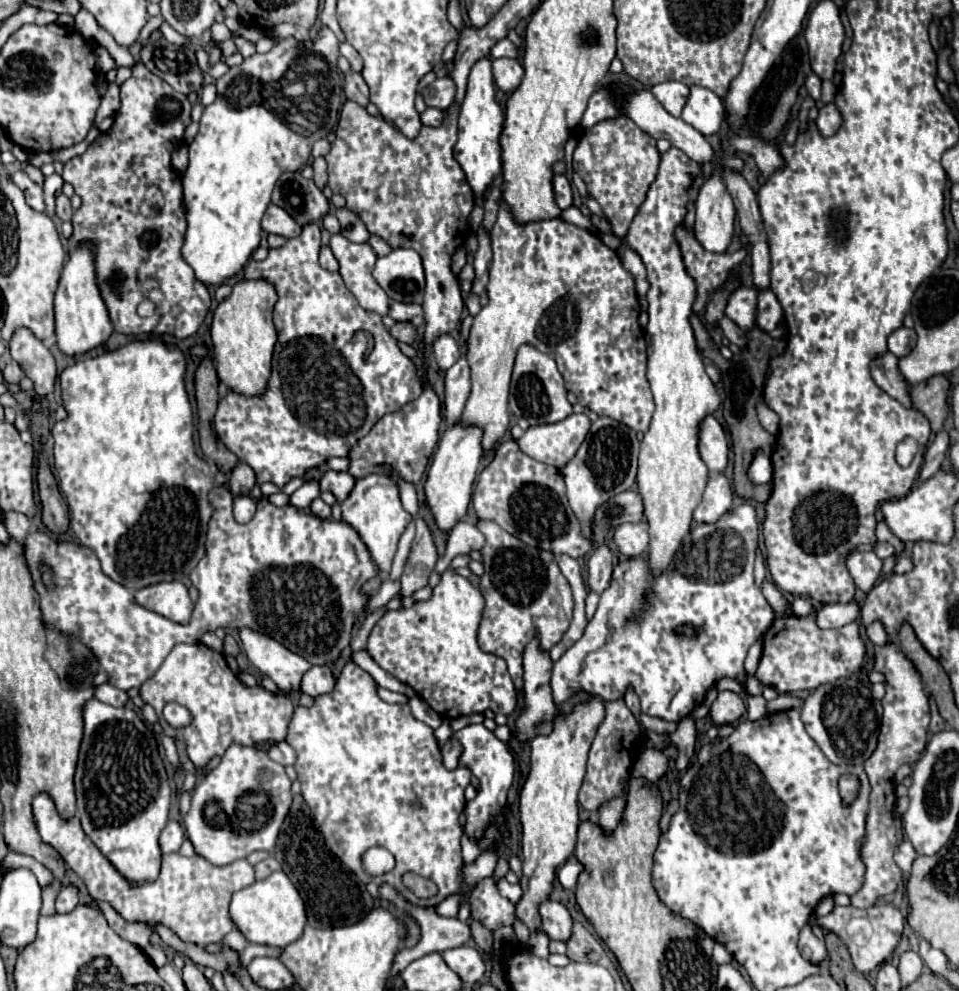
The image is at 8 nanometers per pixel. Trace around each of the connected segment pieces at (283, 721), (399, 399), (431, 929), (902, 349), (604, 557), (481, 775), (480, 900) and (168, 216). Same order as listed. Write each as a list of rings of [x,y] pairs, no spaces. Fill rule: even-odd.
[[[202,643],[176,645],[160,669],[140,687],[140,697],[154,707],[168,737],[186,741],[188,757],[198,767],[208,765],[214,755],[224,755],[232,743],[258,745],[264,741],[284,741],[288,723],[294,713],[290,697],[270,693],[260,685],[246,687],[230,671],[224,655]],[[170,701],[180,703],[190,711],[192,723],[188,727],[168,727],[166,719],[162,717],[162,709]]]
[[[308,223],[298,237],[288,239],[278,249],[270,249],[270,255],[264,261],[248,261],[244,267],[244,279],[264,279],[274,285],[278,293],[278,301],[274,305],[278,343],[274,347],[272,377],[266,393],[260,397],[244,397],[232,391],[222,397],[214,417],[214,427],[222,443],[242,463],[248,463],[254,469],[258,483],[270,481],[284,487],[292,477],[302,477],[304,471],[324,465],[328,457],[344,457],[380,417],[400,411],[422,393],[416,365],[398,349],[396,339],[382,325],[382,317],[358,305],[340,273],[330,273],[318,265],[318,251],[320,227],[316,223]],[[360,329],[374,337],[374,347],[368,355],[362,347],[352,343],[354,333]]]
[[[382,885],[382,887],[380,887],[380,893],[382,893],[382,897],[384,897],[386,901],[390,901],[390,903],[394,903],[394,905],[402,905],[402,909],[408,911],[410,915],[414,915],[414,917],[420,921],[420,927],[422,927],[422,939],[420,939],[420,943],[418,943],[416,947],[412,947],[412,949],[402,949],[402,951],[396,953],[396,959],[394,959],[394,965],[392,965],[392,975],[398,975],[400,971],[404,971],[406,965],[412,963],[414,959],[420,959],[420,957],[424,957],[424,955],[428,955],[428,953],[432,953],[432,951],[442,953],[442,951],[446,951],[446,949],[460,947],[460,945],[464,945],[464,943],[472,937],[472,935],[470,935],[470,927],[468,927],[464,921],[440,917],[432,907],[414,907],[414,905],[410,905],[404,897],[400,897],[400,893],[398,893],[394,887],[390,887],[390,885]]]
[[[900,327],[896,329],[890,337],[888,337],[888,349],[890,353],[894,353],[898,359],[906,357],[912,349],[912,345],[916,343],[916,333],[908,327]]]
[[[606,545],[592,551],[588,559],[588,587],[594,593],[602,593],[610,585],[612,575],[612,553]]]
[[[468,725],[460,731],[456,731],[454,735],[464,751],[460,755],[460,765],[466,765],[472,769],[474,777],[478,777],[480,781],[480,791],[478,795],[468,801],[466,805],[466,823],[464,823],[464,831],[468,835],[468,839],[472,843],[478,843],[482,831],[496,821],[496,817],[502,815],[502,809],[506,805],[506,795],[508,795],[508,789],[512,785],[512,779],[514,779],[514,759],[508,751],[508,747],[496,747],[496,737],[492,731],[488,731],[484,725]]]
[[[484,879],[484,891],[476,891],[476,907],[470,909],[474,921],[480,921],[486,929],[494,931],[514,923],[514,903],[504,899],[496,889],[496,879]]]
[[[142,61],[132,67],[132,77],[120,85],[120,109],[114,117],[112,127],[100,133],[82,155],[72,157],[64,163],[62,179],[68,181],[76,195],[80,195],[82,205],[72,215],[72,241],[90,241],[94,247],[94,271],[96,285],[106,303],[110,321],[118,333],[124,335],[172,335],[176,339],[186,339],[198,331],[208,309],[210,293],[194,279],[192,267],[182,259],[182,239],[186,233],[186,215],[182,209],[182,183],[180,175],[170,163],[170,155],[176,149],[186,125],[190,123],[190,101],[184,93],[174,91],[158,75],[150,73]],[[156,185],[164,195],[164,207],[156,217],[140,215],[140,205],[148,187]],[[144,299],[156,301],[156,313],[152,317],[140,317],[136,307]]]

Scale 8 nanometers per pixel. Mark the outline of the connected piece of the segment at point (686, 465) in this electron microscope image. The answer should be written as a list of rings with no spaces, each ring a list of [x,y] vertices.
[[[672,147],[662,155],[660,161],[660,171],[656,181],[650,185],[650,191],[646,195],[646,201],[638,209],[638,215],[634,217],[628,237],[624,243],[634,249],[648,271],[648,325],[646,325],[646,343],[648,343],[648,381],[652,387],[656,411],[650,423],[650,429],[644,433],[644,439],[640,443],[640,457],[638,457],[638,491],[644,501],[644,515],[650,525],[650,549],[648,549],[648,565],[652,573],[660,573],[668,567],[670,559],[678,551],[682,539],[688,535],[690,525],[692,525],[692,511],[698,507],[702,493],[708,483],[708,467],[704,465],[700,453],[698,453],[698,431],[700,423],[704,421],[706,415],[712,415],[718,405],[720,397],[716,393],[716,387],[712,385],[710,377],[704,371],[704,363],[696,351],[696,339],[694,331],[690,327],[690,313],[692,313],[692,303],[696,301],[696,283],[694,279],[686,273],[680,247],[674,239],[676,225],[684,221],[686,215],[686,203],[694,201],[700,187],[704,183],[702,167],[694,163],[690,157],[686,157],[682,151]]]

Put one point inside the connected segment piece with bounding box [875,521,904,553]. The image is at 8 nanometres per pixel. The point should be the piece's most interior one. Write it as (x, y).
(883, 533)

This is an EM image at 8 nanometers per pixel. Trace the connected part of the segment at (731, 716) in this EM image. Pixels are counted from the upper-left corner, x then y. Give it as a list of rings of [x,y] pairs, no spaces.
[[[722,691],[710,707],[710,717],[716,725],[732,725],[746,713],[746,705],[738,693]]]

